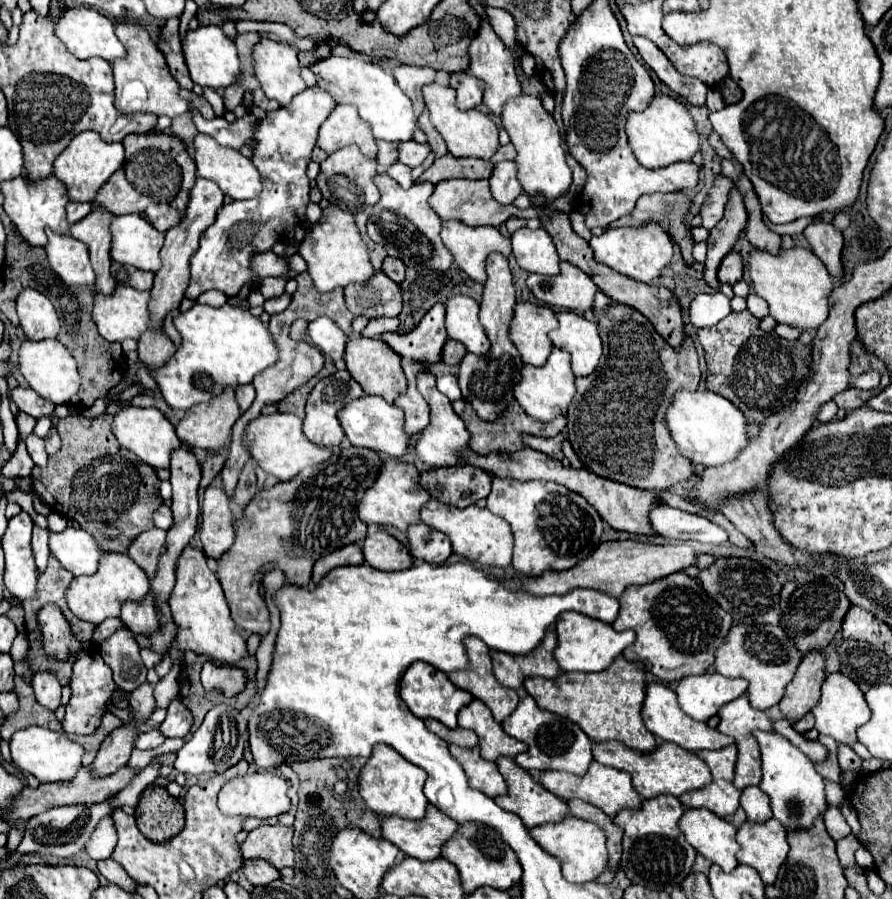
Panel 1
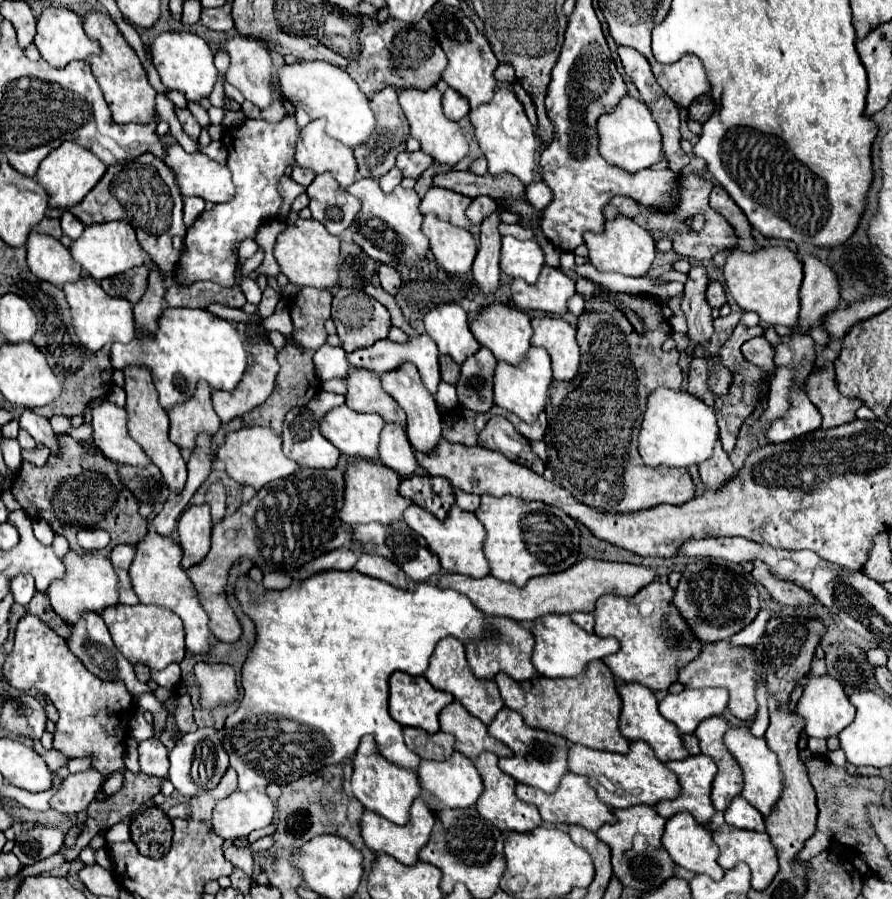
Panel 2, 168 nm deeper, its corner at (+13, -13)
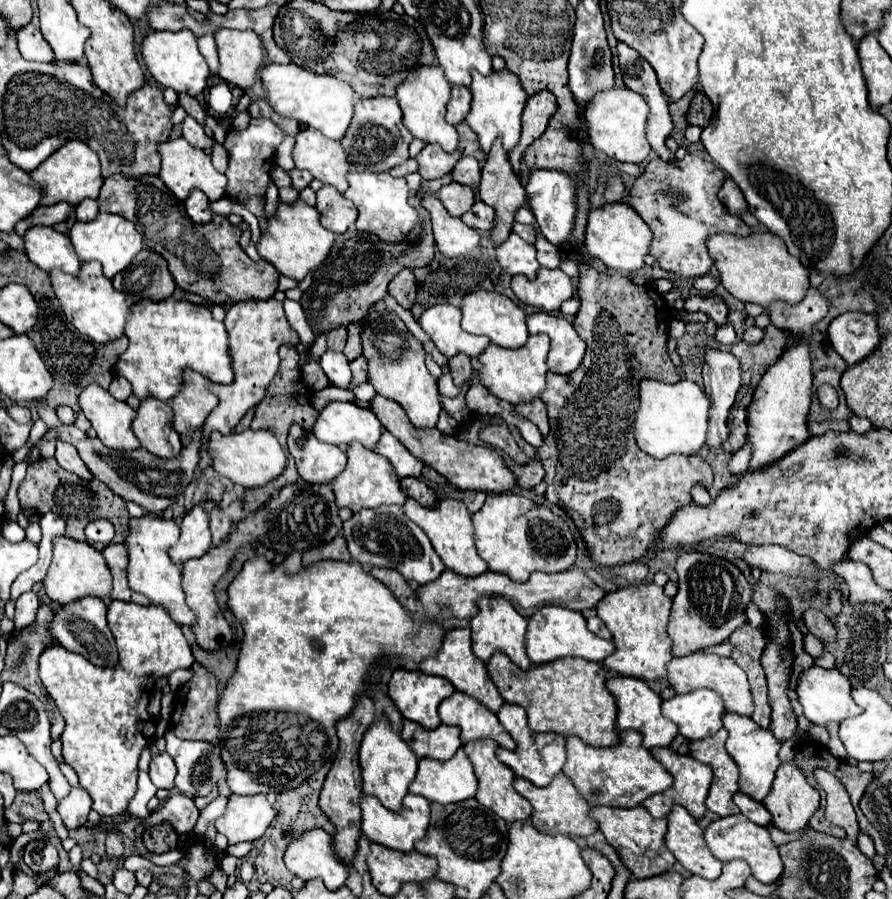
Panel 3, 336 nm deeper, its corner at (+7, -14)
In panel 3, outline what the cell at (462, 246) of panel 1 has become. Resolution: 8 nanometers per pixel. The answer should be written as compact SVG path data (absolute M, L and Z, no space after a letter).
M427 194L421 200L421 204L431 214L435 242L437 242L437 248L445 256L459 258L459 256L465 256L467 252L471 252L473 248L477 248L477 244L479 244L477 230L465 226L459 218L451 216L437 196Z

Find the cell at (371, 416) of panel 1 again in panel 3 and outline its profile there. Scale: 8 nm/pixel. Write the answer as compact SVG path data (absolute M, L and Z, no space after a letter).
M329 402L313 424L313 434L321 442L335 446L349 446L349 442L361 442L373 450L383 432L377 416L351 402Z

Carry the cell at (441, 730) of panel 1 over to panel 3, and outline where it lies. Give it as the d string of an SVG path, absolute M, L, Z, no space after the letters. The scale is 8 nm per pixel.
M403 722L401 738L411 746L411 750L419 758L435 758L435 760L449 760L459 748L459 728L441 724L439 728L427 730L417 722Z

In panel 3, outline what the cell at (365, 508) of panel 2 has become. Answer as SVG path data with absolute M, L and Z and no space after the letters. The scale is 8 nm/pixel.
M349 444L347 448L347 466L345 470L331 482L335 500L339 508L349 508L351 512L359 512L361 508L375 508L381 504L403 504L407 496L401 492L399 478L393 472L393 466L389 460L379 456L373 450L367 450L363 444Z

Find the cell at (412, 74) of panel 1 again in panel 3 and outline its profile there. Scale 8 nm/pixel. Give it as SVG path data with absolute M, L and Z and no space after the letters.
M369 98L357 100L355 114L351 120L345 138L341 140L343 150L347 152L347 162L357 172L385 172L397 164L403 164L409 158L409 142L413 140L411 132L405 130L401 120L401 108L395 98Z

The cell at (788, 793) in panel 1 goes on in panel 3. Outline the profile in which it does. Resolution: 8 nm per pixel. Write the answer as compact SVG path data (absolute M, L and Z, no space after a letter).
M725 712L721 720L723 720L723 728L729 732L725 748L727 748L729 756L735 760L735 764L739 768L739 782L737 782L739 790L761 802L769 794L771 782L773 782L775 772L779 768L777 752L779 752L781 744L775 740L771 730L763 730L749 716L739 716L739 714L733 714L733 712Z

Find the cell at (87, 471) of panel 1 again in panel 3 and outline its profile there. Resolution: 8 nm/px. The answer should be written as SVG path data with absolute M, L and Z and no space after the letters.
M41 458L33 464L27 466L27 476L19 486L19 502L21 508L35 508L39 514L45 512L57 512L59 516L65 518L67 522L67 536L73 540L83 540L83 530L91 520L105 518L113 522L115 526L115 542L123 542L127 536L127 522L129 522L129 512L125 508L125 502L109 492L105 484L99 480L85 482L77 474L63 470L55 458Z

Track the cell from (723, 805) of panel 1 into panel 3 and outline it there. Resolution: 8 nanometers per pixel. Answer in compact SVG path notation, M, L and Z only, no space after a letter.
M651 748L651 754L673 776L673 786L667 788L665 792L649 796L641 806L647 808L653 818L665 818L669 814L671 806L675 806L675 804L683 806L693 818L701 818L707 812L705 798L707 798L707 792L709 792L709 784L713 780L713 770L707 764L701 764L699 760L691 760L691 756L681 756L681 754L673 752L671 748Z

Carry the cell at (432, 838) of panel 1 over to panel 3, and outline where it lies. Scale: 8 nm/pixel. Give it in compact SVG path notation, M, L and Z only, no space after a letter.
M363 794L361 810L363 810L363 816L361 816L361 830L363 830L363 834L371 842L377 842L377 844L383 844L387 848L401 850L401 852L411 852L415 842L421 836L425 836L427 826L429 826L429 800L423 798L423 796L415 796L415 794L407 794L403 798L403 808L399 812L387 810L385 806L379 804L379 800L375 796Z

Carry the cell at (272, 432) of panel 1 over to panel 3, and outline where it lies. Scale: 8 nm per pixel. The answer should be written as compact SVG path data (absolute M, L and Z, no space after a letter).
M243 430L233 434L211 432L207 440L207 450L213 460L213 470L243 488L265 486L267 482L275 480L285 468L285 454L281 450L281 444L263 430Z

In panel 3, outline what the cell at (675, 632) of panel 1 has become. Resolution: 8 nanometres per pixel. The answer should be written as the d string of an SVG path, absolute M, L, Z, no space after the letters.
M653 582L631 584L605 594L605 598L597 604L597 616L605 622L605 626L613 634L615 652L607 656L603 664L621 676L635 676L643 680L665 678L667 676L665 664L673 658L669 652L671 640L669 634L665 632L669 610L671 610L671 598L667 598L663 594L663 588Z

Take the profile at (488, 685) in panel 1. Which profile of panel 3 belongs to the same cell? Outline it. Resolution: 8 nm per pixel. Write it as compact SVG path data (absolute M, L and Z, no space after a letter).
M453 628L453 630L445 632L441 648L423 660L419 664L419 670L425 674L435 674L435 676L447 678L457 690L461 690L461 692L469 694L471 698L479 700L481 704L489 706L489 710L493 710L493 712L497 712L503 704L501 694L497 692L495 684L489 680L485 664L471 652L471 630L469 628Z

